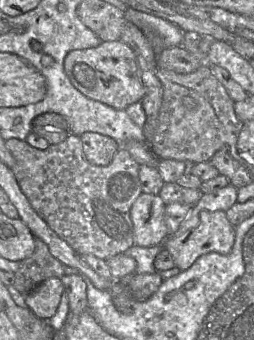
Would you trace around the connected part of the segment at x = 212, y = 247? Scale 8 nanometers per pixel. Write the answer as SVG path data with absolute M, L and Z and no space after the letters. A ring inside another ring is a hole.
M225 211L203 212L195 227L181 235L168 237L164 246L172 255L176 267L185 271L207 253L229 254L235 242L235 228Z

